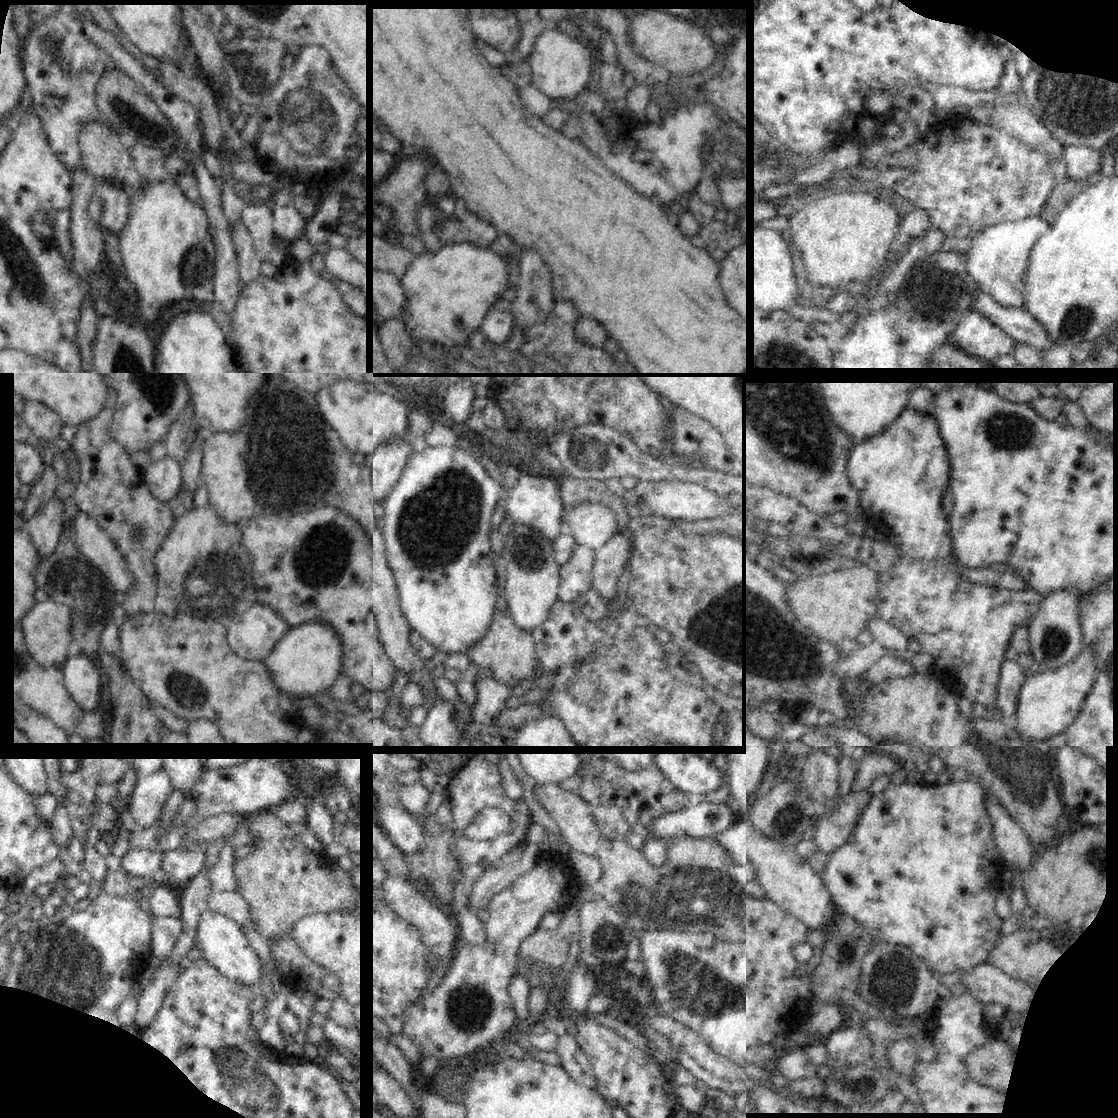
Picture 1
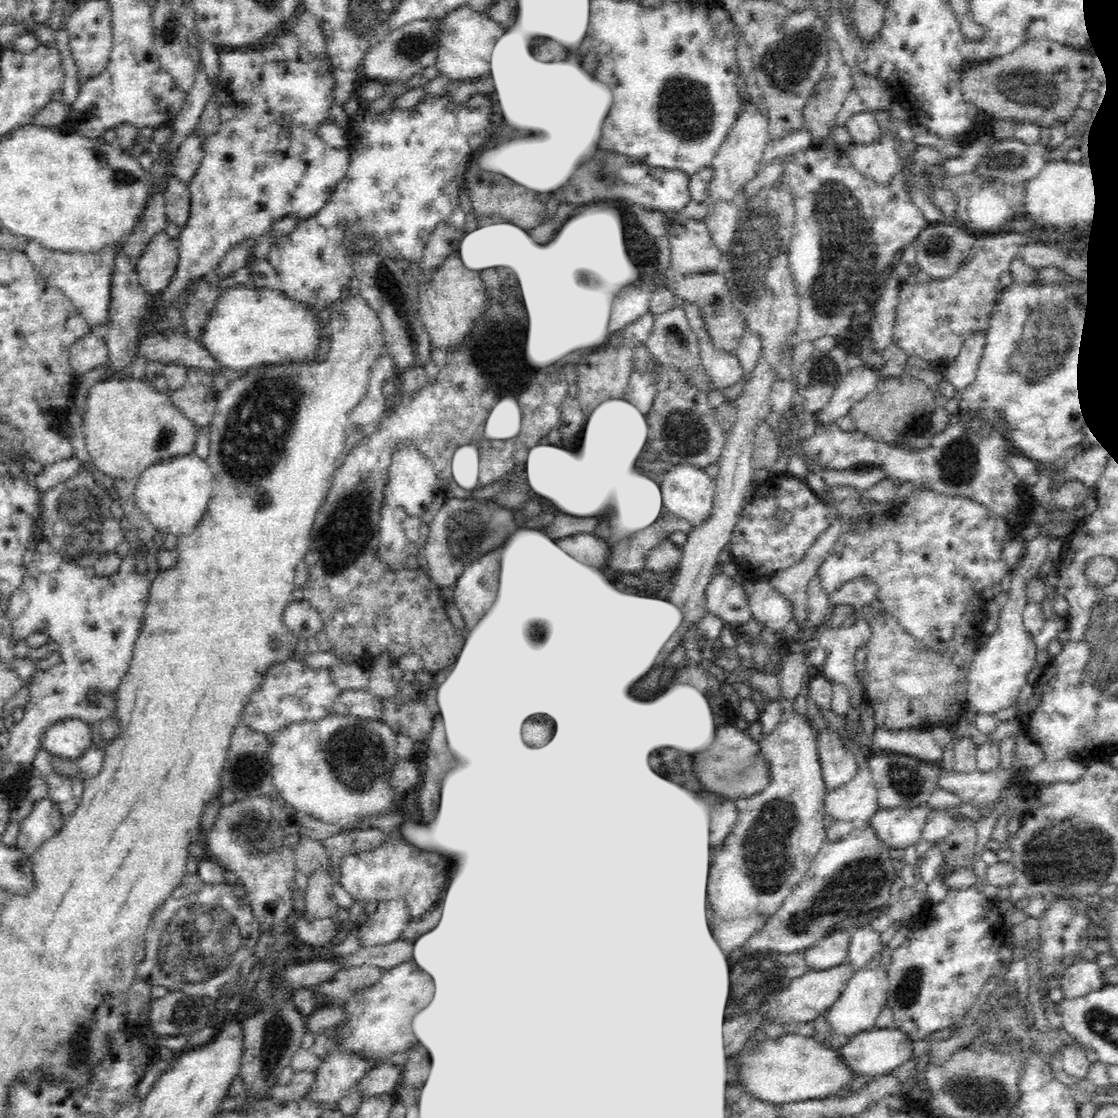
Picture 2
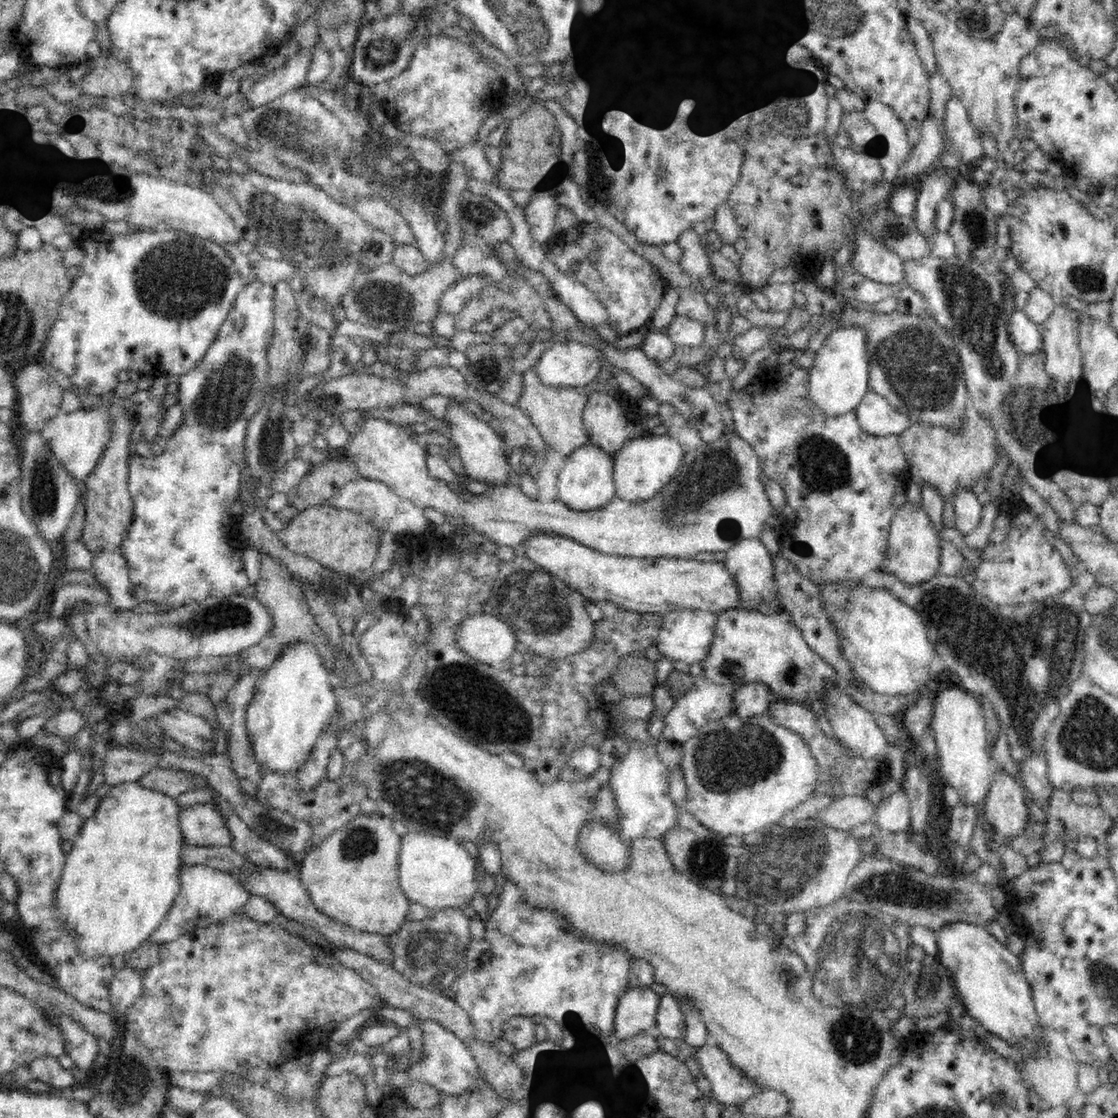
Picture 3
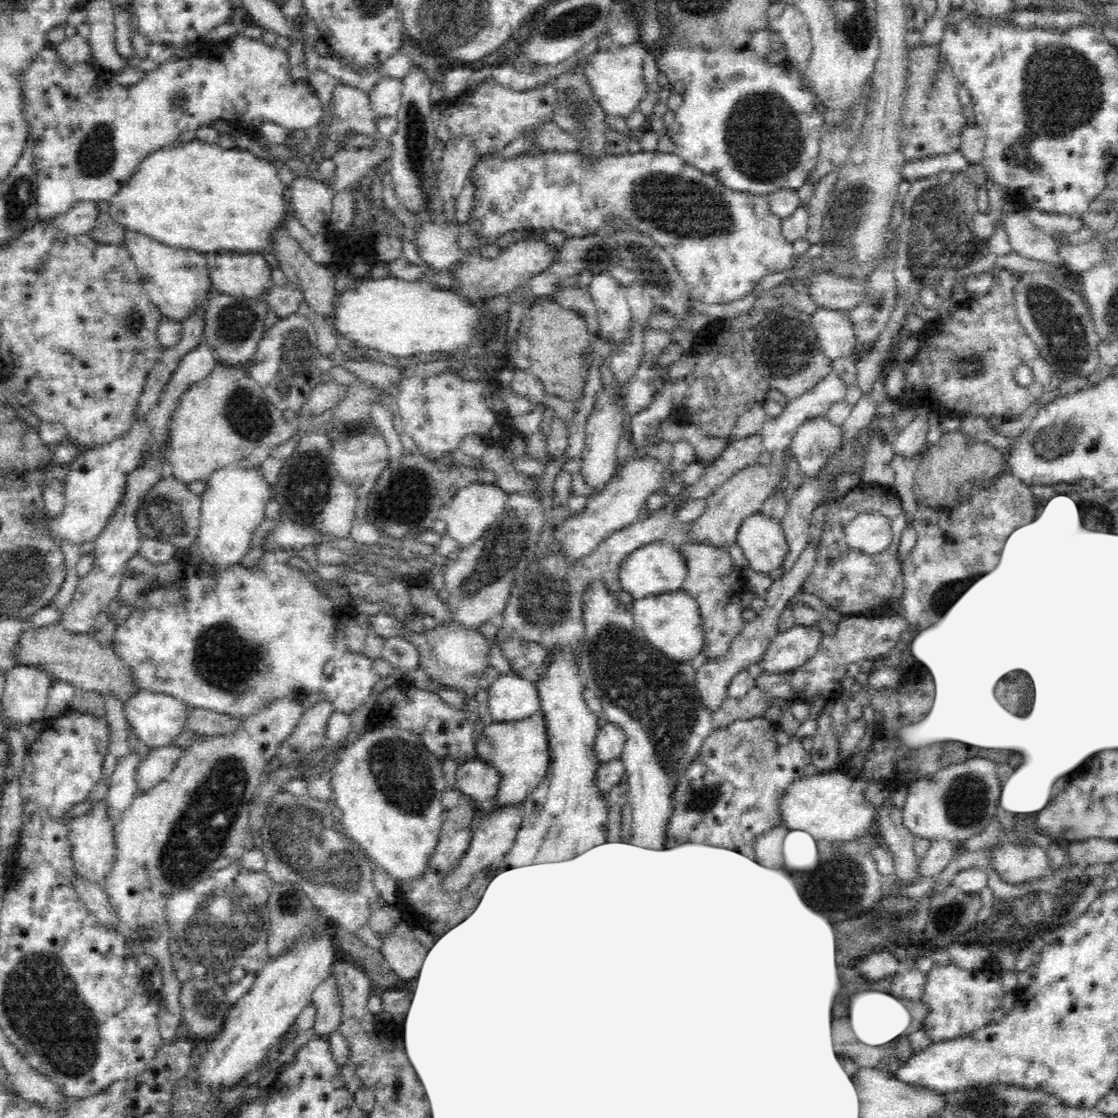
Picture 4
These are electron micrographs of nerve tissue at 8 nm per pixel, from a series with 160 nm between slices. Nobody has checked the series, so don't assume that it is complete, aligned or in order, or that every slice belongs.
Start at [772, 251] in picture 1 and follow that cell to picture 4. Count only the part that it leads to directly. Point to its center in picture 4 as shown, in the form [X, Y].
[233, 505]

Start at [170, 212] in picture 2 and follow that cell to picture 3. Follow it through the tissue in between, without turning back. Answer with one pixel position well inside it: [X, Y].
[161, 781]

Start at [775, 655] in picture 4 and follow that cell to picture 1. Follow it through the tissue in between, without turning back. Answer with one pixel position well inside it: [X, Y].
[434, 871]

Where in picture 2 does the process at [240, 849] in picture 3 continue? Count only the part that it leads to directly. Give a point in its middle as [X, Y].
[267, 161]

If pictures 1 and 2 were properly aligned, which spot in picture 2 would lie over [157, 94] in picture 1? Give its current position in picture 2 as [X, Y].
[227, 1094]

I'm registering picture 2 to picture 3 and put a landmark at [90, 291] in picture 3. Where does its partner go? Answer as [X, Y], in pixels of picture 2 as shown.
[651, 28]

